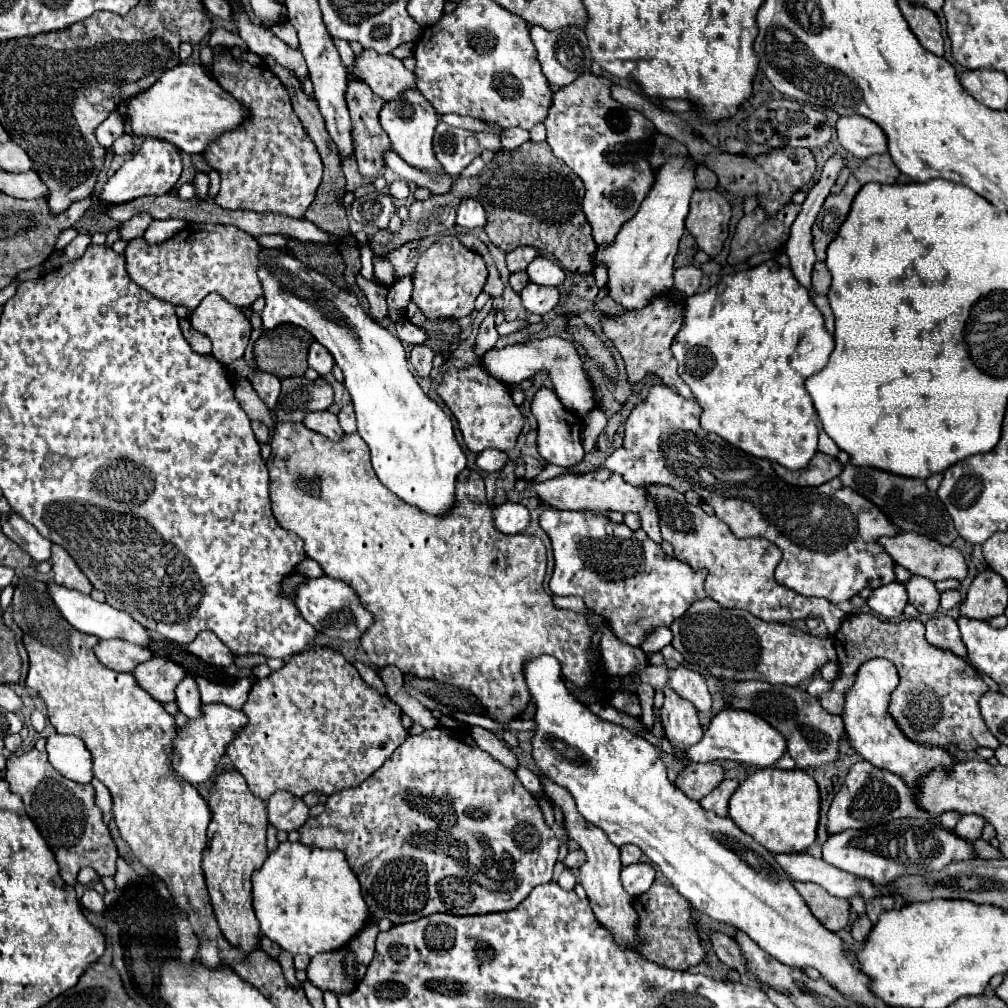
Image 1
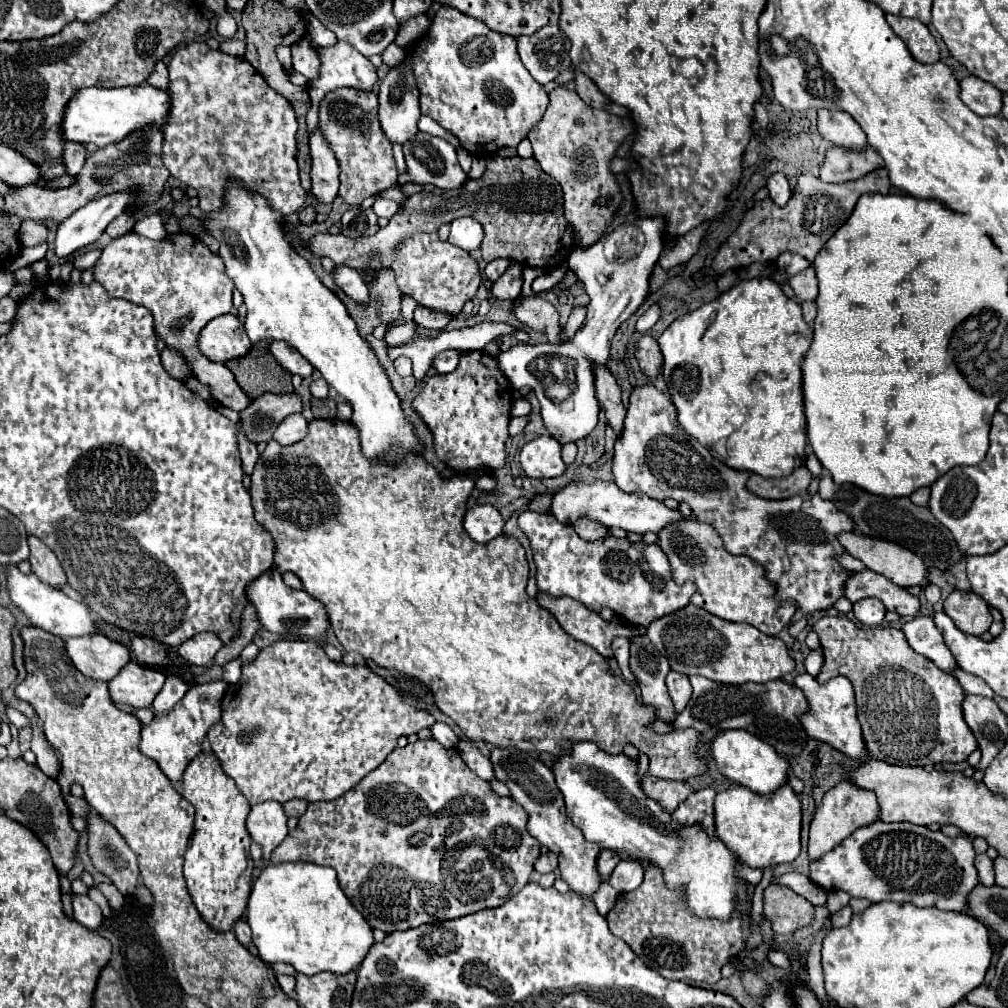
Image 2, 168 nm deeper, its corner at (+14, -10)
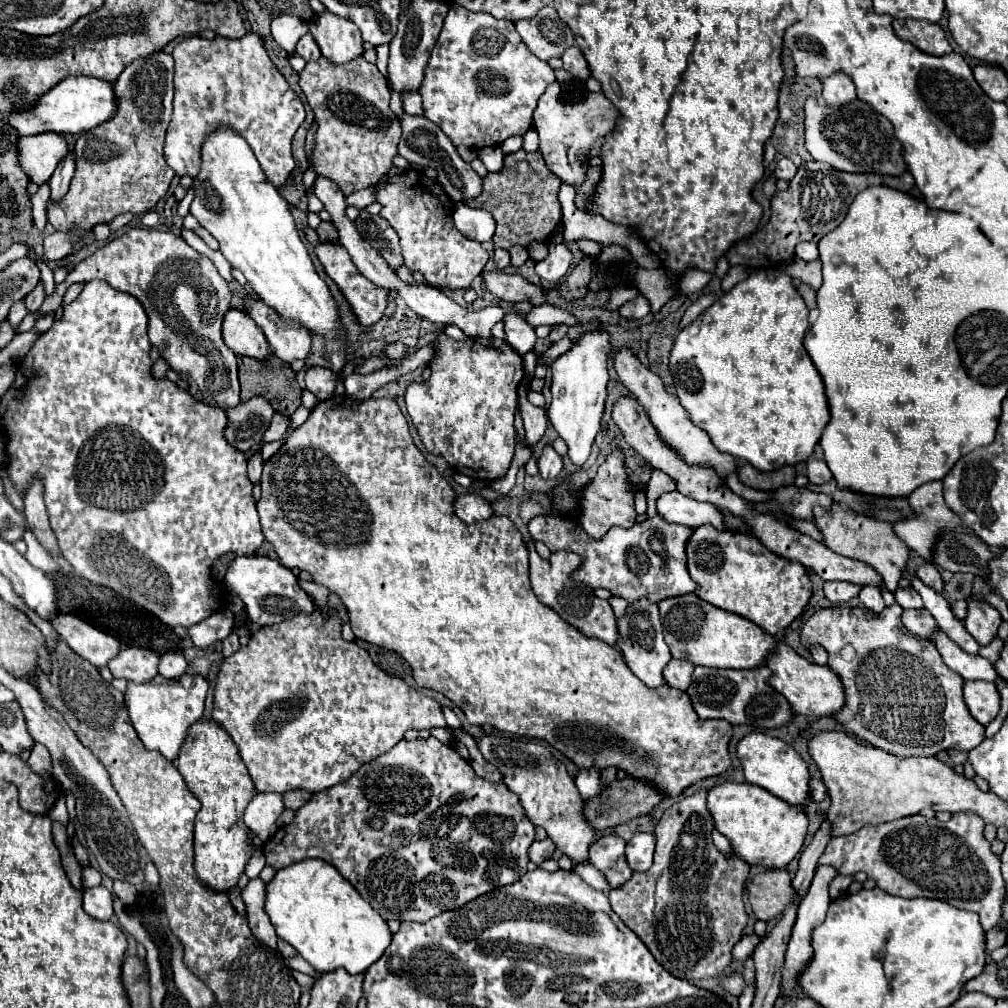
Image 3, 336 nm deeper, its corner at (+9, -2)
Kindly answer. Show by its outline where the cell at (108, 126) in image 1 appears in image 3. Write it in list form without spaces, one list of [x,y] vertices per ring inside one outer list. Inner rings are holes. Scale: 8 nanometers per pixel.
[[[69,154],[55,170],[55,174],[49,180],[49,188],[51,188],[51,200],[53,202],[61,202],[63,196],[69,190],[69,182],[73,178],[73,170],[75,170],[75,156]]]

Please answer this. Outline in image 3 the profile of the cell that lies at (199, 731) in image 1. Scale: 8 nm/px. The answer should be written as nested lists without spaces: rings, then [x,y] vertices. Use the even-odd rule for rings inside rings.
[[[159,674],[151,682],[143,682],[143,684],[127,682],[125,704],[131,722],[141,742],[147,746],[147,750],[159,750],[165,758],[175,760],[181,740],[187,734],[187,728],[203,716],[207,690],[209,690],[209,682],[203,676],[191,676],[191,674],[183,674],[175,680],[167,680]]]

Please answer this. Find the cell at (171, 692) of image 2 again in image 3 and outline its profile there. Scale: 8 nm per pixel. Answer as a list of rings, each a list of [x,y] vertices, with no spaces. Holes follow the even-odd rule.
[[[167,652],[159,658],[159,674],[165,678],[177,678],[181,674],[185,674],[187,662],[183,658],[181,652]]]

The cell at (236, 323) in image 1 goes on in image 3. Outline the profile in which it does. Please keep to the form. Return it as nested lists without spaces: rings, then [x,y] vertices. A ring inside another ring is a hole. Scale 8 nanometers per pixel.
[[[241,310],[227,312],[223,320],[223,340],[237,356],[249,356],[265,362],[271,354],[263,330]]]

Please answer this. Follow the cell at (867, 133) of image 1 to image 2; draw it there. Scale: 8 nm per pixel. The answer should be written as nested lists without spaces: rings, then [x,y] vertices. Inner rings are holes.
[[[818,110],[818,134],[832,146],[862,152],[868,148],[866,134],[846,112]]]

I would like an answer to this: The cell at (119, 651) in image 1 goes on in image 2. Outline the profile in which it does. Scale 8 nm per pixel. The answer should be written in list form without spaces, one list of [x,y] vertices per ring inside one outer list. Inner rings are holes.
[[[104,634],[94,638],[66,638],[64,642],[74,666],[92,680],[110,682],[130,662],[128,650]]]

